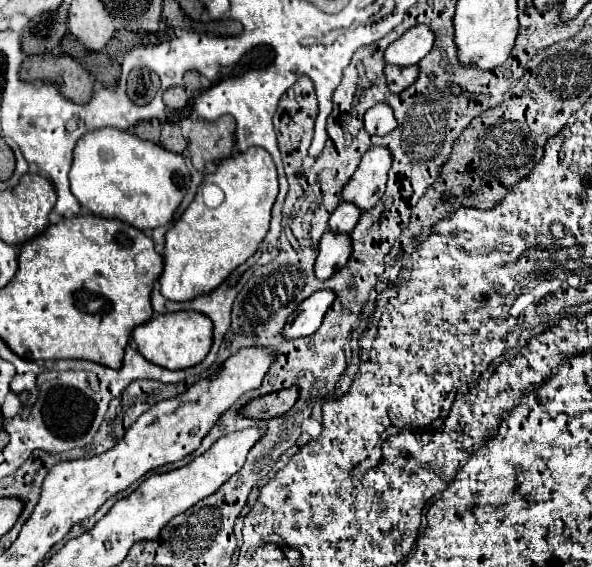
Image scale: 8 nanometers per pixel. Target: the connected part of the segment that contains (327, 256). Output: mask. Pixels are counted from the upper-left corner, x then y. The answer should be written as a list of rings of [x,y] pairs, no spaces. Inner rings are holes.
[[[324,232],[318,246],[318,258],[314,264],[314,274],[318,280],[328,280],[332,274],[336,274],[350,256],[350,236]]]

